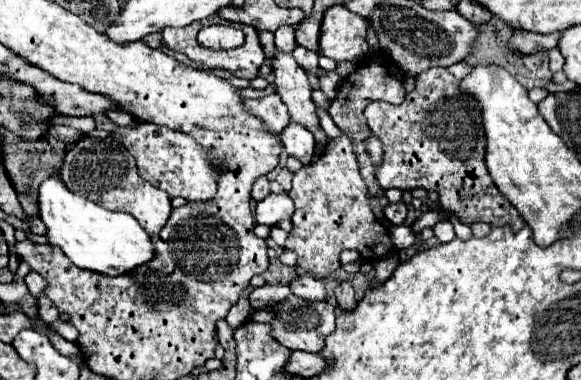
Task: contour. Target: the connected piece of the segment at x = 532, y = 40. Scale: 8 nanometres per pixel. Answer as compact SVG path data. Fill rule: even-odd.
M520 32L520 34L514 34L510 44L514 46L514 50L522 52L522 54L534 54L538 52L540 48L556 48L558 46L558 38L560 34L548 34L548 36L542 36L542 34L532 34L532 32Z

